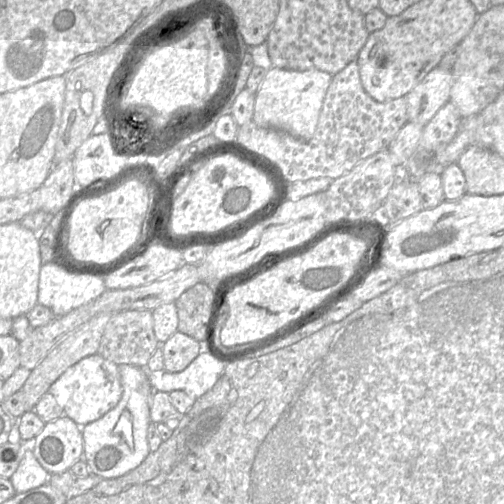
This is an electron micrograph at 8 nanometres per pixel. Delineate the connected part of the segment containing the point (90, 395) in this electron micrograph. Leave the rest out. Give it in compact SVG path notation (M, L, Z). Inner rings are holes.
M99 353L88 356L69 367L49 388L64 410L64 415L83 427L101 418L113 409L121 399L122 385L119 366L103 358Z

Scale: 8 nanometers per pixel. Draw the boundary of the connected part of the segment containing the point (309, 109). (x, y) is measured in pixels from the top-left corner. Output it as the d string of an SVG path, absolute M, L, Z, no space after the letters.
M267 70L255 93L253 121L262 128L284 131L298 139L310 140L317 128L320 112L333 75L317 70Z

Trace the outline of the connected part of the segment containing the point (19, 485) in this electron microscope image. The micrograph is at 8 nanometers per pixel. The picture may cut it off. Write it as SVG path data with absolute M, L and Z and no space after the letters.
M26 446L18 468L9 478L16 493L23 493L48 483L50 474L42 467L32 449Z

